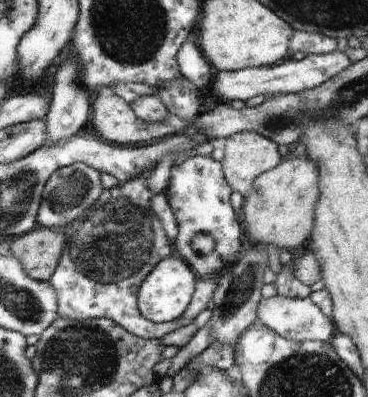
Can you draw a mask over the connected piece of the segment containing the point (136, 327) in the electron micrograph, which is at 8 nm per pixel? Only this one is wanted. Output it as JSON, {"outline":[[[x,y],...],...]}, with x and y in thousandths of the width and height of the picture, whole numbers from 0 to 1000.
{"outline":[[[391,426],[340,461],[283,479],[272,496],[231,529],[228,544],[209,549],[204,564],[177,584],[177,612],[152,685],[133,700],[133,713],[155,741],[155,796],[196,806],[242,801],[296,801],[321,821],[337,824],[353,841],[380,851],[432,856],[457,836],[476,831],[489,806],[413,811],[397,806],[372,773],[372,736],[386,708],[443,650],[478,640],[473,602],[459,597],[435,552],[427,552],[408,514],[413,481],[397,466],[408,443]]]}

